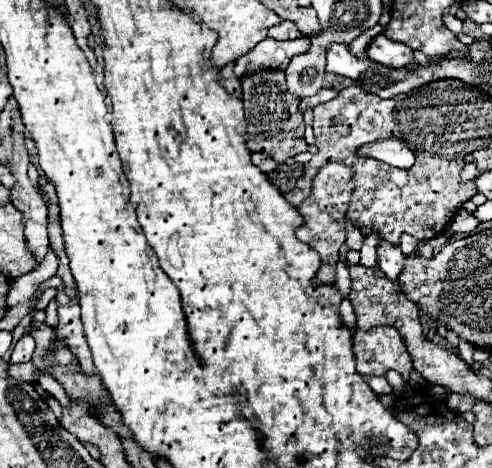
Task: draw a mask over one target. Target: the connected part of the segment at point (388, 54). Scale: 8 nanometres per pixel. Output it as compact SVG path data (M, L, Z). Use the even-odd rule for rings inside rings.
M384 33L376 35L376 39L372 39L372 45L368 45L366 55L372 61L378 61L378 63L392 67L392 69L406 67L408 63L412 63L412 49L404 43L384 37Z

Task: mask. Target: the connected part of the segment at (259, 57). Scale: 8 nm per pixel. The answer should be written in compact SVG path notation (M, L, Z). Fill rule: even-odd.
M298 37L292 41L276 41L276 39L264 39L260 41L248 55L240 57L236 61L236 75L242 77L244 73L250 73L258 67L270 67L270 69L286 69L290 59L298 53L308 51L310 39Z

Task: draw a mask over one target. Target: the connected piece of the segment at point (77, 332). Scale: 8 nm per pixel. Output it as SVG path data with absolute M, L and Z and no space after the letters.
M58 293L56 303L58 303L58 317L60 317L60 323L56 327L56 337L64 341L70 347L70 351L80 359L84 373L94 373L96 367L92 363L92 353L84 337L78 301L70 299L66 293Z

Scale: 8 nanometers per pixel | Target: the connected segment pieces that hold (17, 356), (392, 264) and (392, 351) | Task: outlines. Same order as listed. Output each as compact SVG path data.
M30 335L20 337L20 341L14 345L12 355L10 358L11 363L22 363L31 360L34 353L34 339Z
M380 243L378 245L378 267L392 281L398 281L402 269L404 269L404 261L406 261L406 257L400 251L400 247L388 245L388 243Z
M392 327L354 331L354 355L360 375L384 375L394 369L404 379L412 371L412 359L400 333Z

